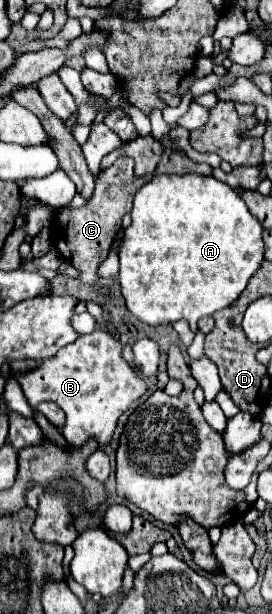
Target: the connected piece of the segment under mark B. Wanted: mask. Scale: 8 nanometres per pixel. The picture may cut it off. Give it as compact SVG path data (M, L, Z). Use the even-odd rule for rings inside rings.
M103 330L79 336L79 340L61 348L51 360L19 376L19 384L31 406L55 402L65 412L61 434L73 446L83 446L91 438L99 446L109 444L119 416L147 392L147 384L139 372L121 358L121 342L113 340Z

